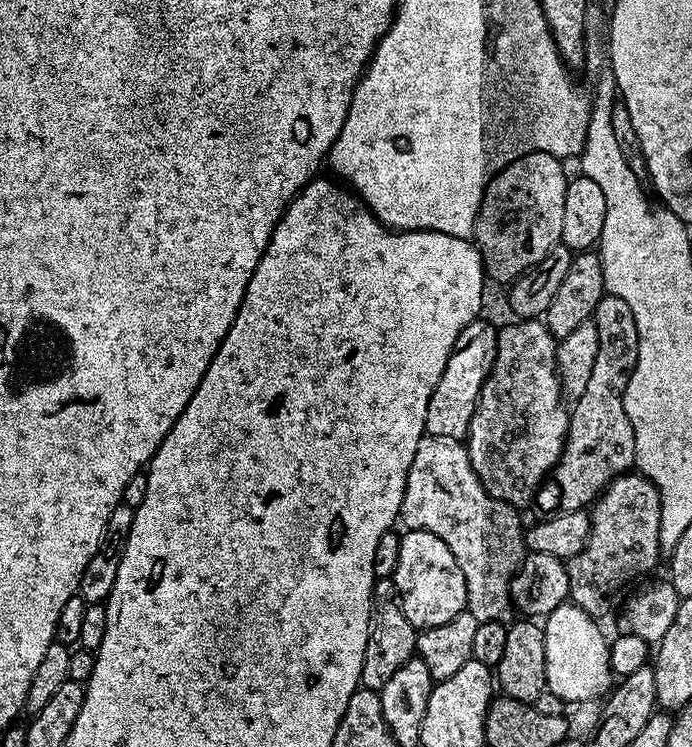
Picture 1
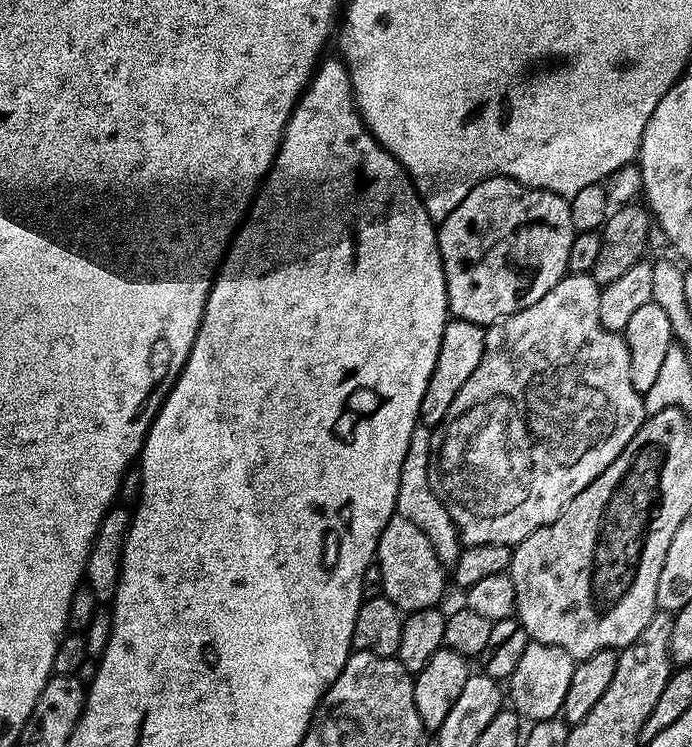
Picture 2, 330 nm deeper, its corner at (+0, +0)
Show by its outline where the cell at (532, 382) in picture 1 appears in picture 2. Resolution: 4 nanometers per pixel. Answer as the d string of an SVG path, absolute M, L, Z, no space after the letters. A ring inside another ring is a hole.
M566 274L542 298L542 302L534 302L534 306L526 306L526 310L515 312L494 324L487 325L484 333L484 349L482 350L482 362L478 362L478 370L470 374L470 382L458 390L454 402L450 402L450 410L446 410L446 418L442 423L432 429L432 441L430 442L430 462L428 463L428 477L430 487L434 494L446 506L450 518L454 518L454 526L460 531L461 541L469 544L507 544L515 546L521 544L534 530L554 522L558 514L570 501L634 438L634 434L644 425L646 413L644 410L644 398L641 393L634 390L634 384L630 382L630 352L624 342L623 335L618 332L611 332L602 326L598 318L598 298L600 297L601 285L590 274Z

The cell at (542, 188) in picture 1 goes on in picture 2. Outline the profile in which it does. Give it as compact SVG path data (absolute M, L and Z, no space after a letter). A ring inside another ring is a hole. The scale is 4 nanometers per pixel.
M490 176L486 182L481 182L472 187L471 192L466 194L459 206L449 214L448 217L439 225L438 239L440 242L440 257L442 258L442 266L444 267L444 277L446 278L446 294L448 295L448 311L455 319L465 320L466 322L474 322L481 326L496 323L504 317L526 310L526 306L534 306L534 302L542 302L542 298L546 294L550 294L550 290L554 290L554 286L558 286L560 279L568 272L568 259L570 258L570 246L574 242L577 231L569 223L568 218L568 200L562 198L553 192L542 192L532 190L528 195L528 212L532 216L536 216L536 220L540 224L504 224L504 184L505 177Z

